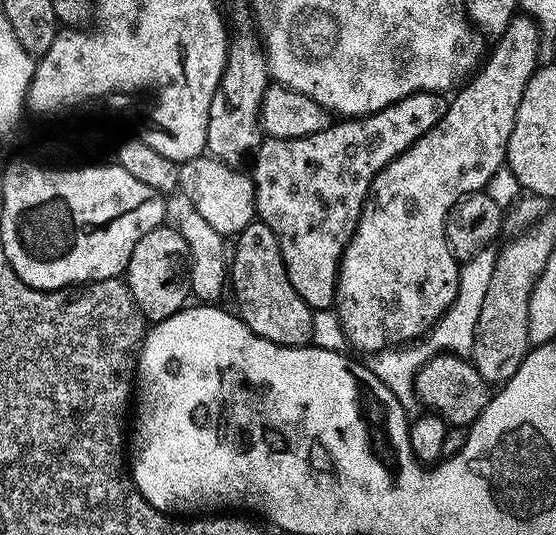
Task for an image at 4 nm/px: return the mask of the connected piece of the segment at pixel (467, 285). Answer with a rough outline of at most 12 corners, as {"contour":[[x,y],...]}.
{"contour":[[494,257],[460,265],[454,302],[415,345],[374,353],[370,370],[396,397],[438,354],[468,357]]}

